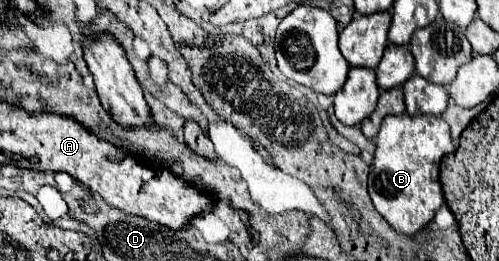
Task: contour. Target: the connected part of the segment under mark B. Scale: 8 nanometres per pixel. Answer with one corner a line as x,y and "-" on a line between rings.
386,116
376,136
376,152
368,176
368,192
374,208
398,232
414,236
432,222
438,208
444,204
442,186
438,180
440,160
454,152
448,124
438,116

